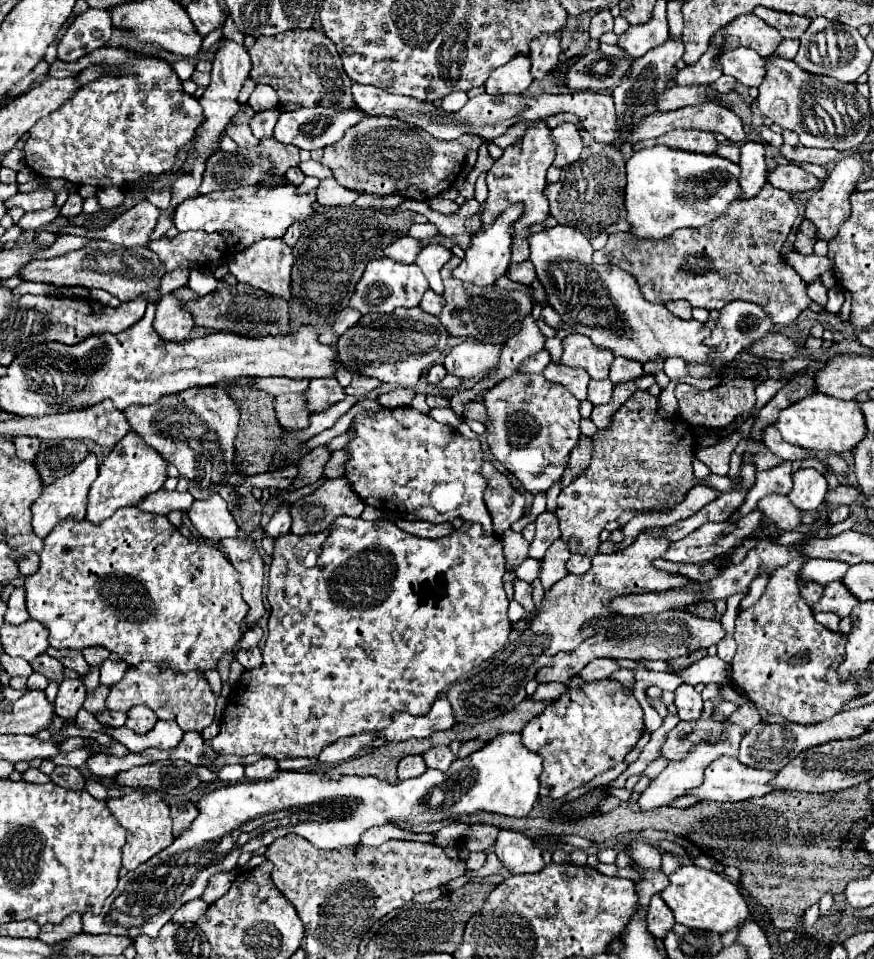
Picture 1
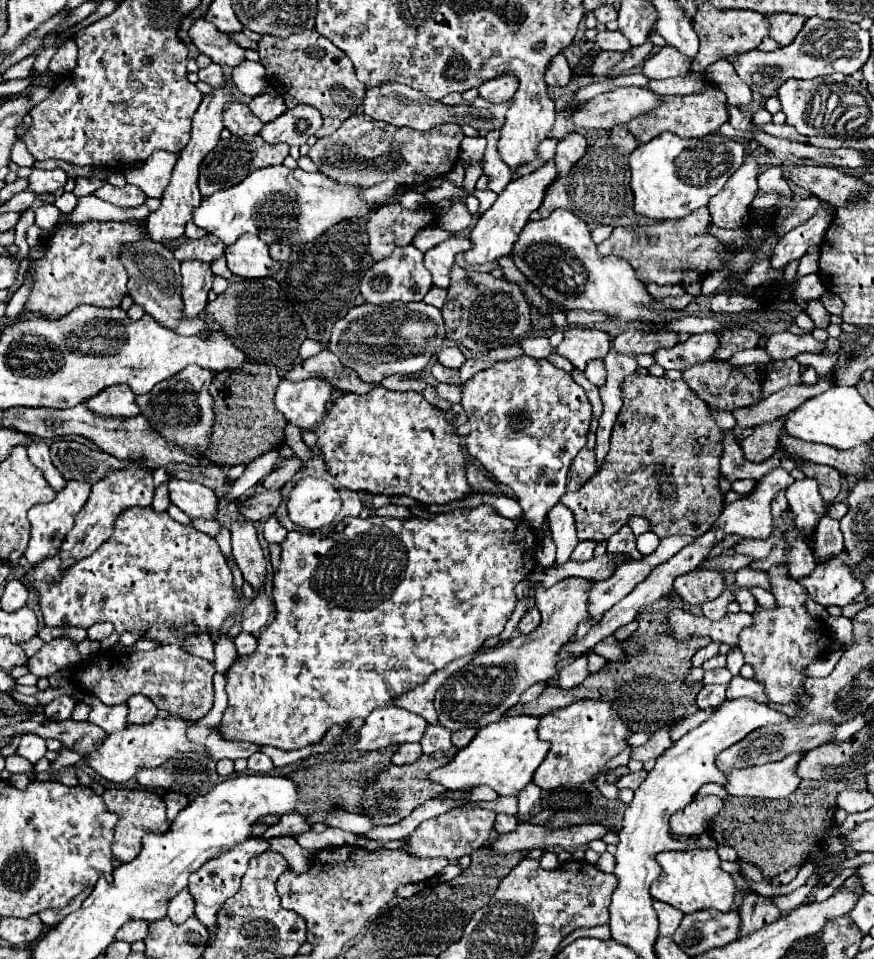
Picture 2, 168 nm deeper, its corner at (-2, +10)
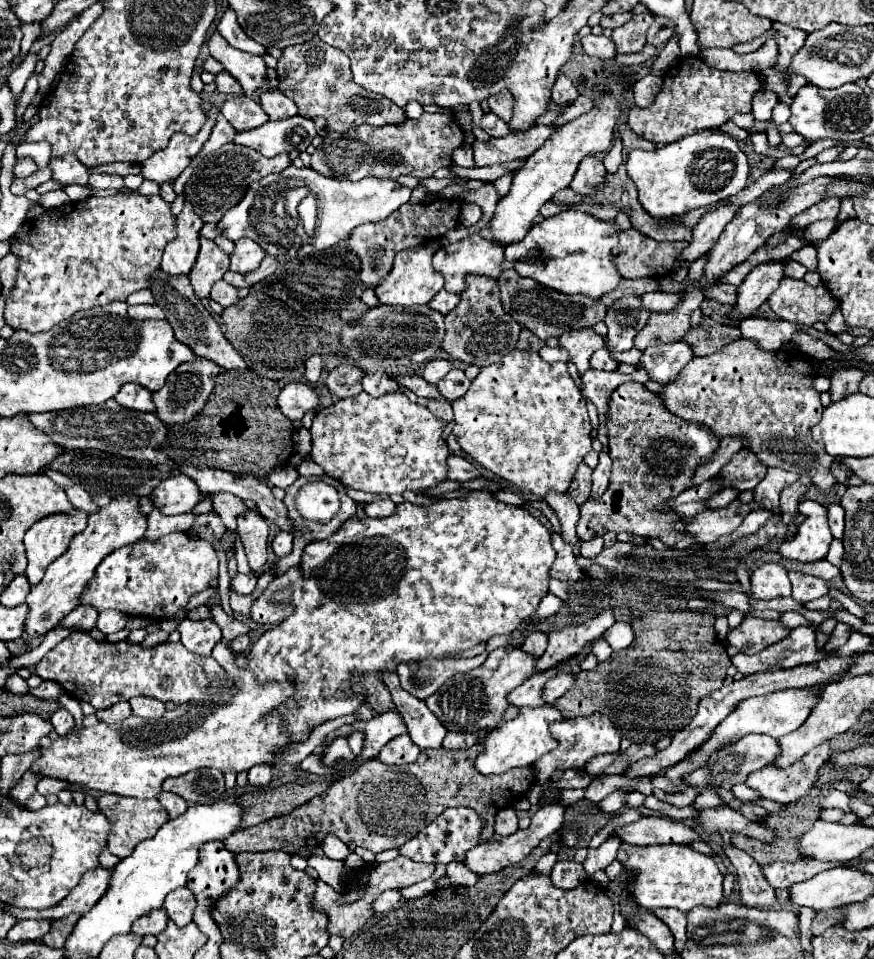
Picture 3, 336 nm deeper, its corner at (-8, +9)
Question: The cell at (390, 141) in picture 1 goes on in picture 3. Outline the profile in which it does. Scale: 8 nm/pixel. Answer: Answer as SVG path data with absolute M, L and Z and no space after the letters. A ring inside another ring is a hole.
M422 113L420 119L408 119L400 125L358 125L340 135L326 135L322 145L316 147L312 155L312 167L314 171L334 179L396 179L400 175L424 179L432 177L440 167L450 167L454 149L462 145L464 131L452 117L440 113Z

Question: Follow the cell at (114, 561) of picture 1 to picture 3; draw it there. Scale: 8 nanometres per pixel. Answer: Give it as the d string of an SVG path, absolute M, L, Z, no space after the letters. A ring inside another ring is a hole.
M174 531L158 541L138 539L112 551L98 567L96 575L84 587L78 603L92 605L98 613L106 609L122 611L128 617L174 619L188 605L190 597L208 589L218 577L218 555L214 547L184 531Z

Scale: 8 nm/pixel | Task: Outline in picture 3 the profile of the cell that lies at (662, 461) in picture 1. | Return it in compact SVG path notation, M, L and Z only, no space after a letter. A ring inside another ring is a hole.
M630 381L612 393L608 441L614 461L610 485L602 497L588 499L580 507L578 537L588 541L608 531L626 531L632 535L658 537L668 547L682 551L690 549L694 535L676 529L676 523L682 523L684 517L674 513L668 501L690 489L696 467L712 459L720 443L716 433L704 425L688 423L672 415L658 393L648 391L642 383Z

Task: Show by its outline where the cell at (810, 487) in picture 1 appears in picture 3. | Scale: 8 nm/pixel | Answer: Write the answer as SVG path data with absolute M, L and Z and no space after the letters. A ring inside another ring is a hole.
M804 499L798 511L804 515L804 521L798 527L798 535L790 543L784 541L778 547L778 553L782 557L804 563L824 559L828 553L828 545L832 541L832 533L826 519L826 507L818 501Z

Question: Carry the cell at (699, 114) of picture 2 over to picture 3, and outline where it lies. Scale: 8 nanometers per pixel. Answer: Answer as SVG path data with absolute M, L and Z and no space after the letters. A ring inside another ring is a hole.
M680 57L666 71L662 91L656 95L654 103L644 109L630 109L628 125L634 133L656 145L674 143L684 135L722 127L732 119L732 115L750 111L756 91L760 91L760 79L754 71L720 71L708 67L700 57Z

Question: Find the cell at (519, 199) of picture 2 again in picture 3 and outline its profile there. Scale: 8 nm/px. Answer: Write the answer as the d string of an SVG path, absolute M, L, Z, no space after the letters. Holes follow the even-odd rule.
M604 95L600 101L594 103L592 111L588 111L586 115L580 115L578 119L556 129L556 135L552 135L544 143L544 147L540 147L534 155L530 155L526 159L526 165L520 171L516 171L508 195L504 195L498 201L496 213L490 221L490 233L492 233L492 239L496 245L506 247L510 243L518 243L520 239L524 239L526 233L530 231L532 221L538 215L540 207L544 203L548 203L560 189L570 185L580 159L584 159L584 155L588 155L588 153L600 153L600 151L610 149L618 115L620 115L618 101L612 99L610 95Z

